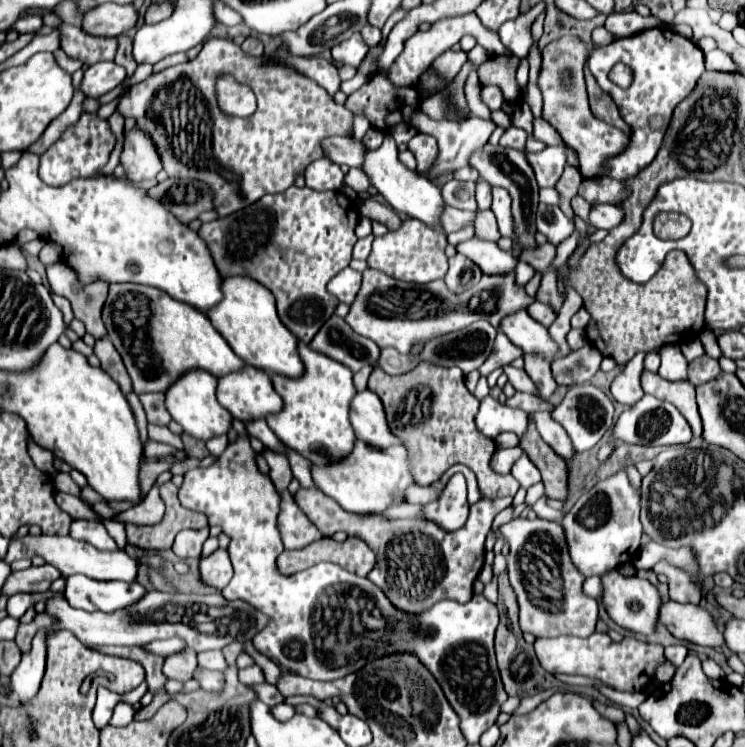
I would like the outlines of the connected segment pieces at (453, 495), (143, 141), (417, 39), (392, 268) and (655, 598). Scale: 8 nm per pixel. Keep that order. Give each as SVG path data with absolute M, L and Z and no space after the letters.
M462 474L450 478L440 498L422 506L422 518L428 522L436 522L440 528L454 532L464 526L468 518L468 502L466 502L466 480Z
M136 126L132 130L124 130L120 164L124 166L126 178L132 182L150 180L162 170L156 144L152 144L152 140L148 140L148 136L144 136L144 132L140 132Z
M470 12L470 14L464 14L464 16L456 16L456 18L442 18L438 22L434 22L426 32L416 32L412 34L406 44L404 44L404 50L402 54L394 60L394 64L388 68L388 78L392 80L392 84L396 86L404 86L404 84L418 84L418 78L420 78L420 72L424 72L424 68L428 68L434 58L438 54L442 54L444 50L452 48L456 42L460 42L460 38L464 34L472 34L480 46L484 46L486 50L492 50L492 44L498 42L498 36L494 32L488 32L488 28L482 26L480 18Z
M406 220L400 230L388 232L386 236L380 236L372 244L372 252L368 256L368 266L386 272L392 278L398 280L410 280L410 282L432 282L438 278L444 278L448 270L448 258L444 254L446 248L446 236L432 232L424 222L420 220Z
M618 570L606 572L602 576L602 604L608 616L624 630L632 630L638 634L650 634L656 628L658 608L660 608L660 592L648 580L638 576L624 576Z

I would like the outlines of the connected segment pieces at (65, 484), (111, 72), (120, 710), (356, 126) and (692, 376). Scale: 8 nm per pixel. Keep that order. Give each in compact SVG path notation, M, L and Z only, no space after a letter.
M60 472L60 474L56 476L54 484L56 484L56 490L60 490L60 492L66 492L66 494L72 494L72 496L78 496L78 498L80 498L80 488L74 484L74 480L70 478L70 474Z
M98 62L84 72L80 90L84 96L100 98L102 94L114 90L126 78L126 70L114 62Z
M118 704L118 706L114 708L114 714L112 714L108 726L120 726L120 728L124 728L124 726L128 726L132 720L134 720L134 708L132 708L130 704Z
M355 114L353 118L353 136L357 140L362 140L371 125L363 114Z
M706 354L688 364L688 382L694 384L694 386L700 386L702 382L708 382L708 380L716 378L716 374L720 374L718 360L714 360Z

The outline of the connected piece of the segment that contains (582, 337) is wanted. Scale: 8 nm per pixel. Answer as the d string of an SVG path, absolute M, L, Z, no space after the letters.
M570 330L566 340L568 340L568 346L572 350L578 350L578 348L582 348L586 344L586 334L584 334L584 330Z

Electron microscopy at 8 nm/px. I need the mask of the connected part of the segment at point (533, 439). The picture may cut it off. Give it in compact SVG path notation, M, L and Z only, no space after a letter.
M528 420L528 428L526 428L524 436L520 438L518 446L524 450L524 454L530 458L530 462L540 470L546 496L554 498L554 500L564 500L568 494L566 462L540 438L532 420Z

